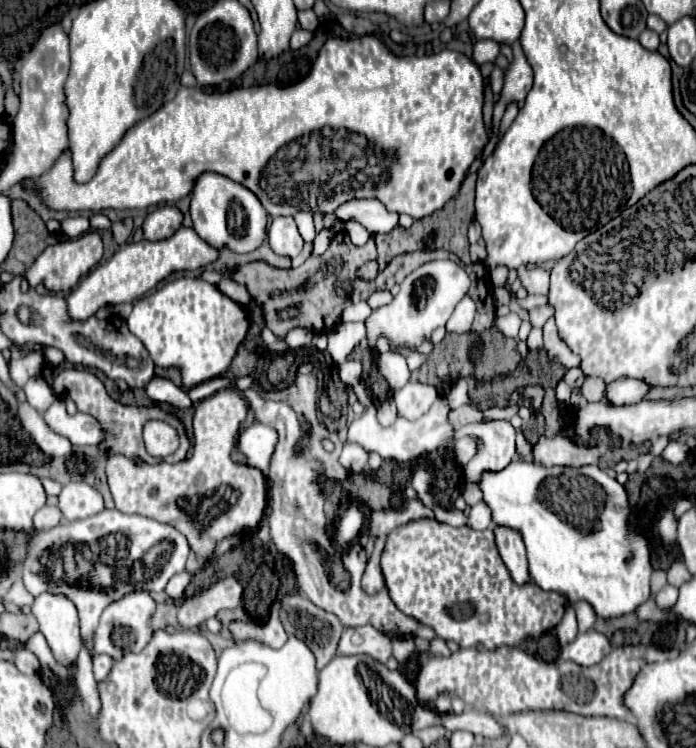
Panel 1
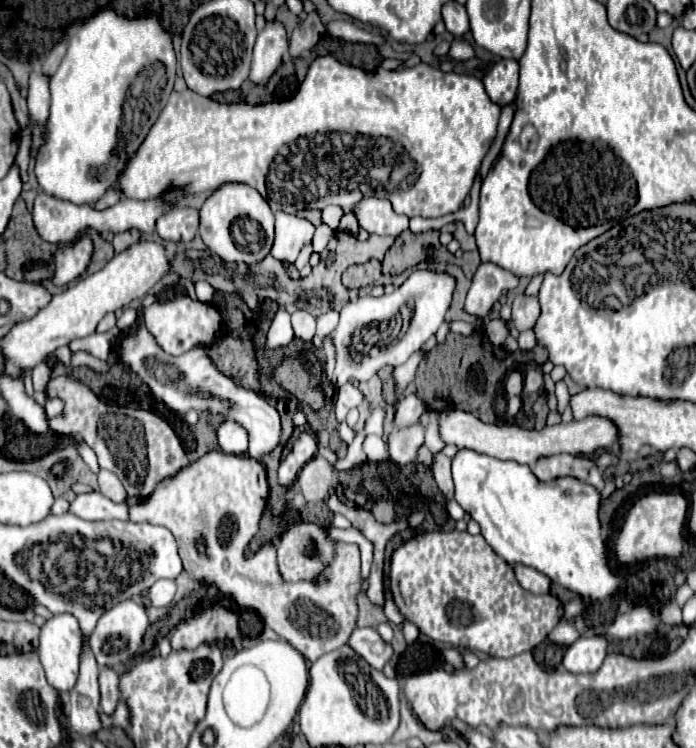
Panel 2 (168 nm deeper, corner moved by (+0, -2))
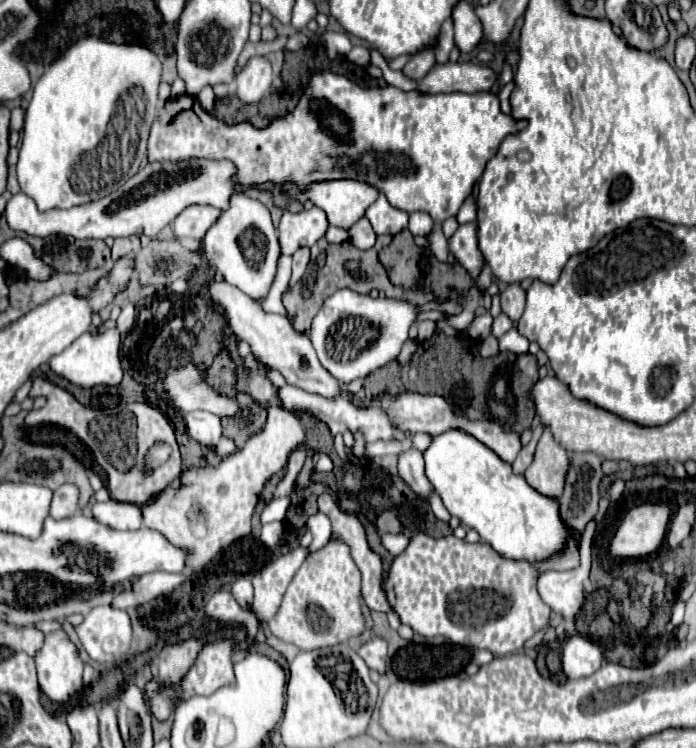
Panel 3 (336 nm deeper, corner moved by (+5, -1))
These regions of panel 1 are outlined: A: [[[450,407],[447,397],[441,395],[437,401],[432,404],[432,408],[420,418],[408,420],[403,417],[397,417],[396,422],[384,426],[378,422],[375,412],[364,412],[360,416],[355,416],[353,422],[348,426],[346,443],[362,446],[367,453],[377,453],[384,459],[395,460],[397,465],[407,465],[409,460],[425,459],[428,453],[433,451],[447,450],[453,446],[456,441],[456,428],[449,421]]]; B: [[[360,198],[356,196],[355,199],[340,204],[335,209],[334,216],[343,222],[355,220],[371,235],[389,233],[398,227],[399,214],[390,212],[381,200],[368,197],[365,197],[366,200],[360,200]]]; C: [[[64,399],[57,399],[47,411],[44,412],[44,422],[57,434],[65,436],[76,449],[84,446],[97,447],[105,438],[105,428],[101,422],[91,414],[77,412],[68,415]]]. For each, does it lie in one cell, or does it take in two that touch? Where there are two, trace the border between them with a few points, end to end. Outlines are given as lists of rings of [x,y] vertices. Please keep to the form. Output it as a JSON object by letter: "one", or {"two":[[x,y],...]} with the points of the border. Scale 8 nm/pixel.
{"A":"one","B":"one","C":"one"}

